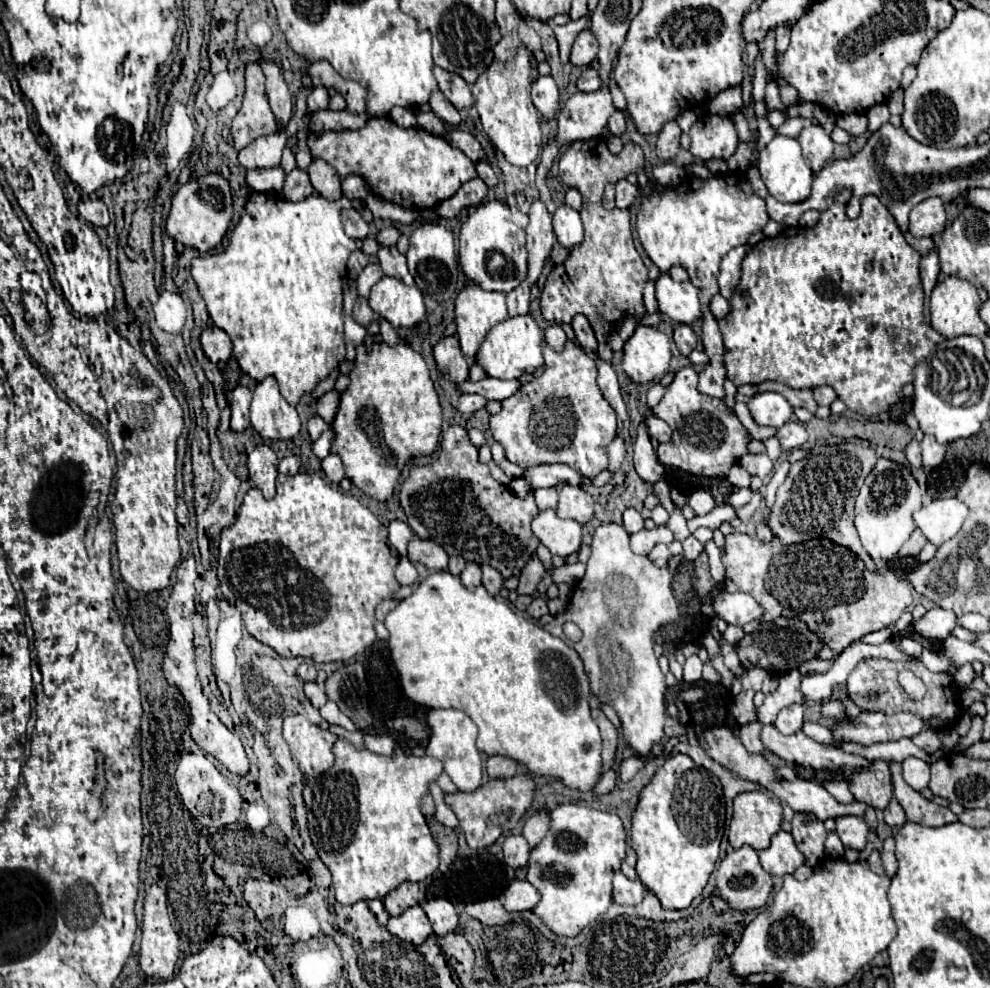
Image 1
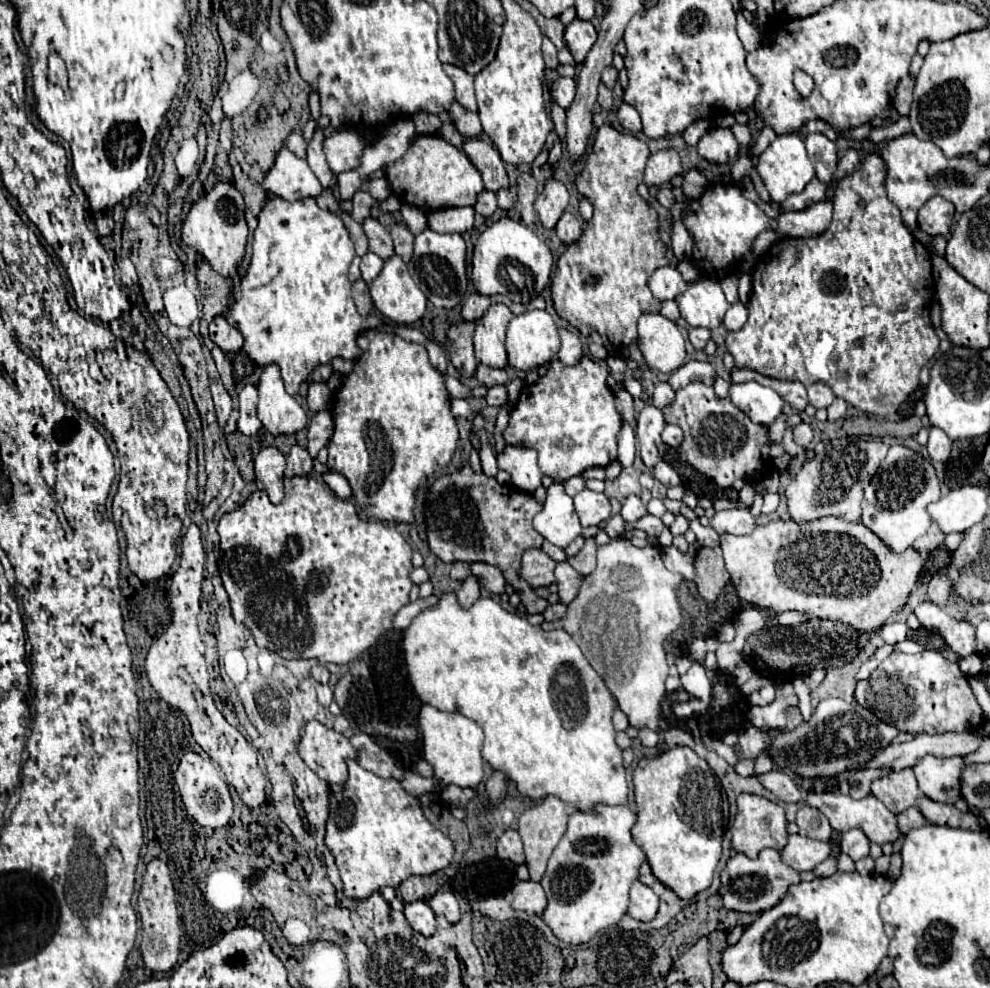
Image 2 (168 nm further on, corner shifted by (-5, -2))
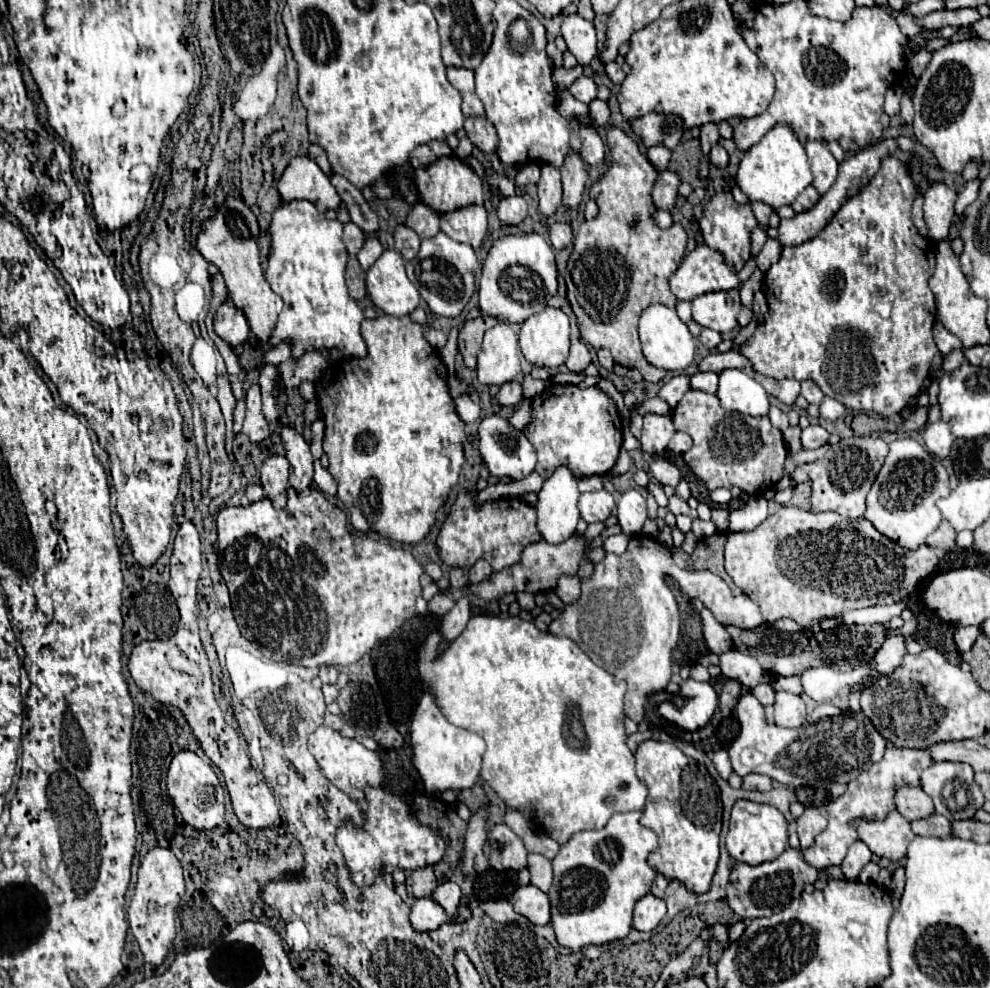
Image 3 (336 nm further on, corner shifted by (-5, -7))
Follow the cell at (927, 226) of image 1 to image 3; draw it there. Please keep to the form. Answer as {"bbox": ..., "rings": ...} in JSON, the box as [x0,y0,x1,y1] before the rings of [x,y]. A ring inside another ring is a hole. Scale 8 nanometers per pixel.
{"bbox":[923,182,957,240],"rings":[[[935,182],[933,188],[925,192],[923,212],[925,212],[929,238],[947,240],[953,224],[953,216],[955,216],[955,208],[953,208],[955,198],[957,198],[957,192],[943,182]]]}

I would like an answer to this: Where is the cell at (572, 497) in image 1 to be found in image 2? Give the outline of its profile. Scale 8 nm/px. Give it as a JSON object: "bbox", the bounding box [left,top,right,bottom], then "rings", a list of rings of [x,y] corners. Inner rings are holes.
{"bbox":[575,489,611,527],"rings":[[[583,489],[575,495],[575,511],[583,527],[601,525],[611,515],[609,497],[605,493],[597,493],[591,489]]]}

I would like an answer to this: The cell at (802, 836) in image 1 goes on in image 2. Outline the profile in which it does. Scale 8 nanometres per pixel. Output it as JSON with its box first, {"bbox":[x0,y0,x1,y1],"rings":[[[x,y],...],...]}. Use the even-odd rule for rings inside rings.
{"bbox":[797,805,833,841],"rings":[[[809,805],[799,807],[797,827],[799,827],[799,835],[819,839],[819,841],[827,841],[831,837],[831,831],[833,831],[829,825],[829,819],[821,811],[817,811]]]}

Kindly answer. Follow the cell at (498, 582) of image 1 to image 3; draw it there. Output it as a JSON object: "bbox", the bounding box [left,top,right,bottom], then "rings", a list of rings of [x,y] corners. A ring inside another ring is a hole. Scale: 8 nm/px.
{"bbox":[469,560,493,584],"rings":[[[477,560],[471,570],[469,570],[469,576],[471,576],[471,584],[479,584],[479,582],[485,582],[489,580],[493,574],[493,568],[489,566],[489,562],[485,560]]]}

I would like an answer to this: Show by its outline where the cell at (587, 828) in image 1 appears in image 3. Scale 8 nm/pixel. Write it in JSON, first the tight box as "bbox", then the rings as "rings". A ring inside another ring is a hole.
{"bbox":[547,812,657,950],"rings":[[[615,812],[603,830],[577,832],[561,844],[557,856],[553,858],[553,884],[547,892],[551,900],[551,926],[559,946],[579,950],[589,944],[605,944],[629,934],[633,906],[643,894],[649,892],[655,878],[655,870],[647,864],[647,854],[657,848],[657,834],[643,828],[639,818],[641,812]]]}

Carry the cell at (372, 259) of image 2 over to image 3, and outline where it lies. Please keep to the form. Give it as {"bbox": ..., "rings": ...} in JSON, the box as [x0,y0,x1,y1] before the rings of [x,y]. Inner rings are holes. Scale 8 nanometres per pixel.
{"bbox":[357,238,383,270],"rings":[[[367,238],[361,252],[359,252],[359,256],[357,256],[357,260],[359,260],[363,270],[369,270],[379,260],[381,254],[383,254],[383,248],[381,248],[379,240],[377,238]]]}

